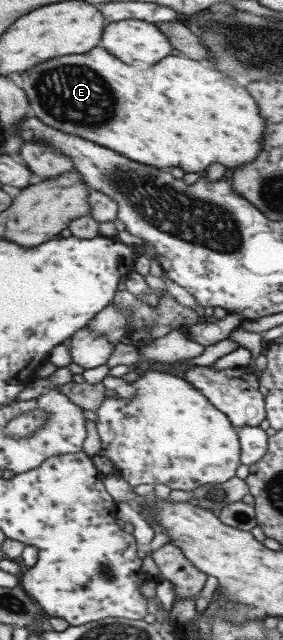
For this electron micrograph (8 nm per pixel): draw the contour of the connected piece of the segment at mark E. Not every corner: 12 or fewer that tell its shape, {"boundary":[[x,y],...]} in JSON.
{"boundary":[[98,46],[16,80],[46,126],[154,168],[240,168],[256,100]]}

